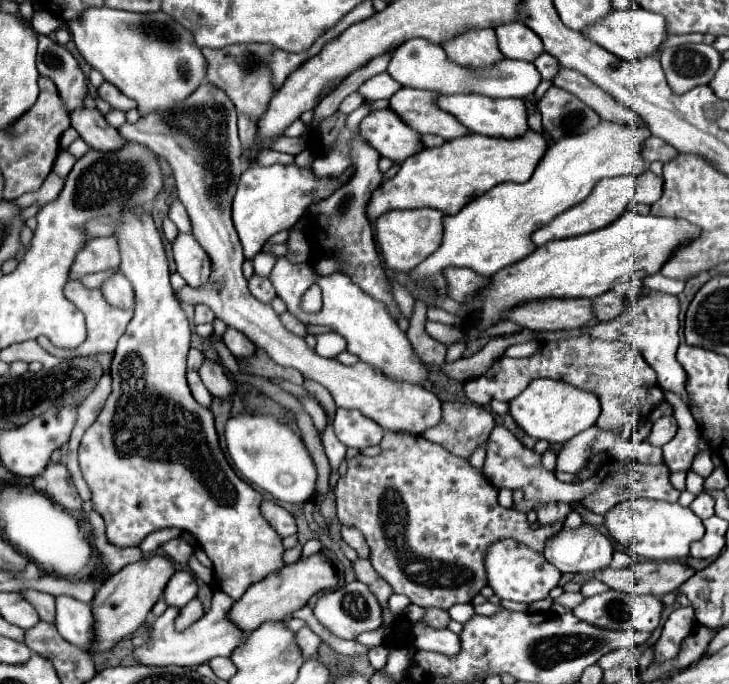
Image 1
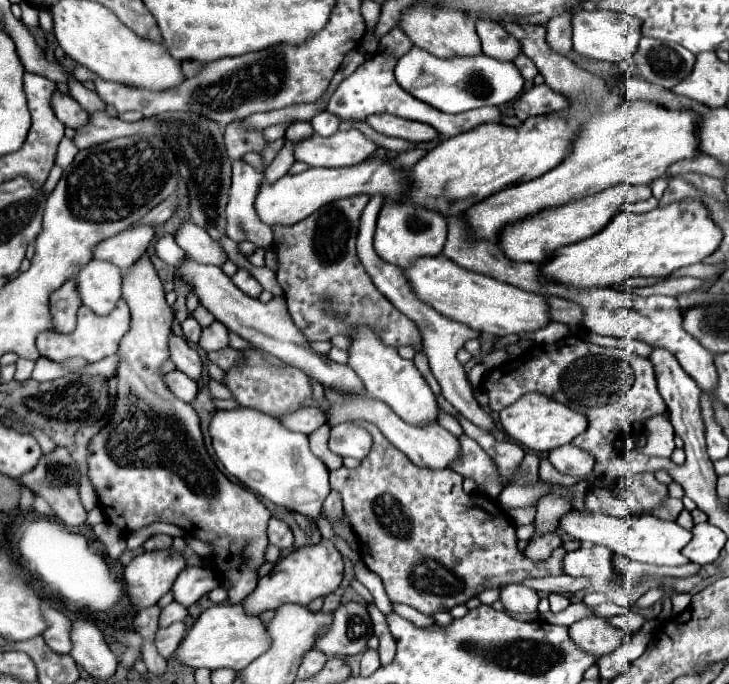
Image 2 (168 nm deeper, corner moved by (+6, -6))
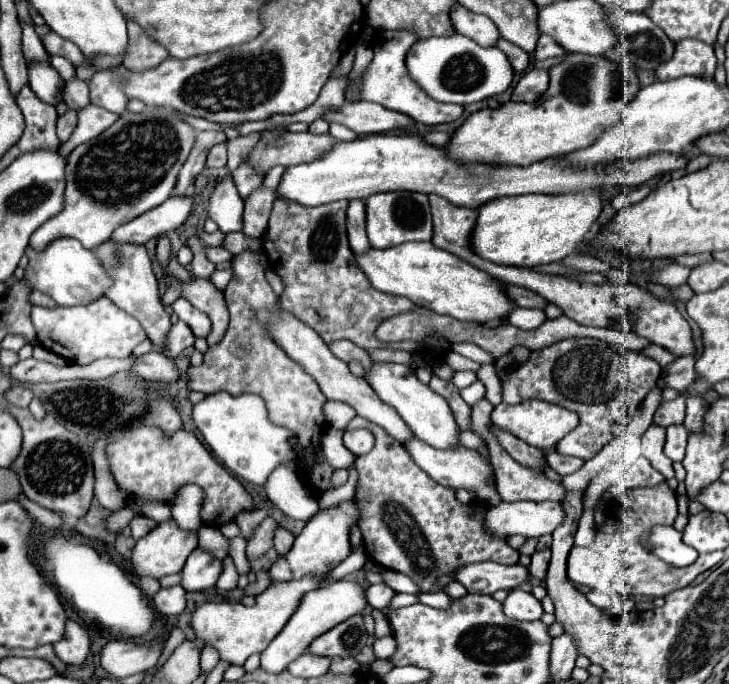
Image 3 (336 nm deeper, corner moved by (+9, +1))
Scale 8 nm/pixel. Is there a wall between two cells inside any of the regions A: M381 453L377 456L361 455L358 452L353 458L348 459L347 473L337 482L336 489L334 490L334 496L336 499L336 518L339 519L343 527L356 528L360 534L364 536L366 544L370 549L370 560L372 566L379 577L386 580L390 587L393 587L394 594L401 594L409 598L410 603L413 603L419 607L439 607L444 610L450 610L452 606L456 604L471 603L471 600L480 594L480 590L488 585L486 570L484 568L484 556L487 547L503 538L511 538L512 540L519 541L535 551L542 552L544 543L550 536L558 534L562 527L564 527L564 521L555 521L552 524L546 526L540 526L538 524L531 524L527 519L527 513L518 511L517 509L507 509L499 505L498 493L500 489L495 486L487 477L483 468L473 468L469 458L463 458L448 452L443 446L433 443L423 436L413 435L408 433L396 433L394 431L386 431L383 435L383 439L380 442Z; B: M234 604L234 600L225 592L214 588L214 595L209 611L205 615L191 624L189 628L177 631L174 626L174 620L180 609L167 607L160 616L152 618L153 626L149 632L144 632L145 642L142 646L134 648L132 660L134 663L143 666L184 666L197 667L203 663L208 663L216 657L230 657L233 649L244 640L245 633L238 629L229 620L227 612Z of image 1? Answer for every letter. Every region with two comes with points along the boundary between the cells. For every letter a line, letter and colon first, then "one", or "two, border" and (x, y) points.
A: one
B: one

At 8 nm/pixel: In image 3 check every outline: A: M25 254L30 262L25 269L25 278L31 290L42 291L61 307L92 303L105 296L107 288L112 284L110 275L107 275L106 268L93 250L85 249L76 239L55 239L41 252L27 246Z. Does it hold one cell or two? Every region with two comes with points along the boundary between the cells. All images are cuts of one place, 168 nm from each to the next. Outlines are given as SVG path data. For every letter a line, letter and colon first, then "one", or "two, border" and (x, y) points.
A: one

